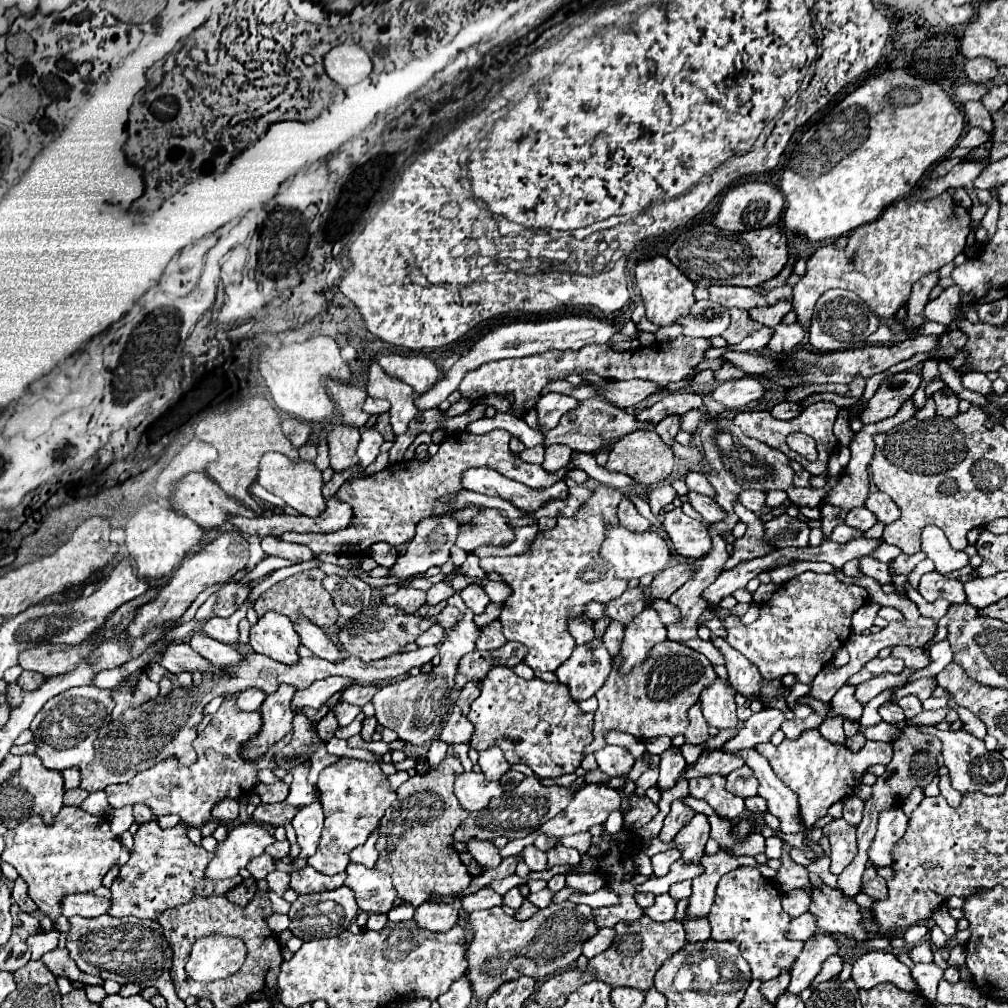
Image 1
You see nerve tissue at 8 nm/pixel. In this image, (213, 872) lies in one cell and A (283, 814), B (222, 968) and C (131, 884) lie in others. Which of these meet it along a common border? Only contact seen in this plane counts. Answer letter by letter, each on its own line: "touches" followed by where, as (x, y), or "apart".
A: touches (260, 823)
B: apart
C: touches (207, 867)

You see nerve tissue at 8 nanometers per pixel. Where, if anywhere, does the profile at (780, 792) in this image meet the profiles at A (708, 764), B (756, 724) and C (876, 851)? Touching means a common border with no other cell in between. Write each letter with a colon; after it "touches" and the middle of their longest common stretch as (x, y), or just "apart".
A: touches (738, 757)
B: touches (741, 749)
C: apart

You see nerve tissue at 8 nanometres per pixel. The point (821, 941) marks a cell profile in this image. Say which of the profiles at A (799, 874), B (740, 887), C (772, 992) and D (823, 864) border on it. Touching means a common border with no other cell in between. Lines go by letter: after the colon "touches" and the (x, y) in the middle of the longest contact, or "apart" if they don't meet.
A: apart
B: touches (798, 956)
C: touches (789, 980)
D: apart

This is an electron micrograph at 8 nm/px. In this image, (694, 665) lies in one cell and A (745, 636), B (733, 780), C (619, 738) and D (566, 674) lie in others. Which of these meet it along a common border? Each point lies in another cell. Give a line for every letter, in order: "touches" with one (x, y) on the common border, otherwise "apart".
A: apart
B: apart
C: touches (622, 731)
D: touches (606, 678)

